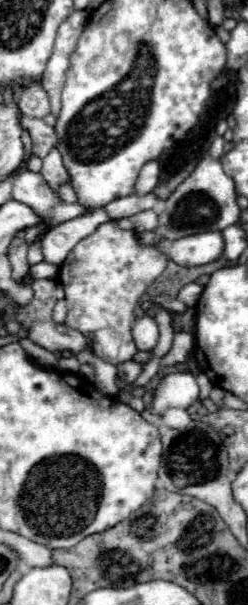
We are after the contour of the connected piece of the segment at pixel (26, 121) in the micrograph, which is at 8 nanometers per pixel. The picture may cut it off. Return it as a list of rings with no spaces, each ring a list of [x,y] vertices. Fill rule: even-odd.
[[[21,116],[21,126],[25,130],[29,130],[29,134],[33,138],[33,156],[45,158],[57,146],[55,128],[49,126],[49,124],[45,124],[43,120]]]

